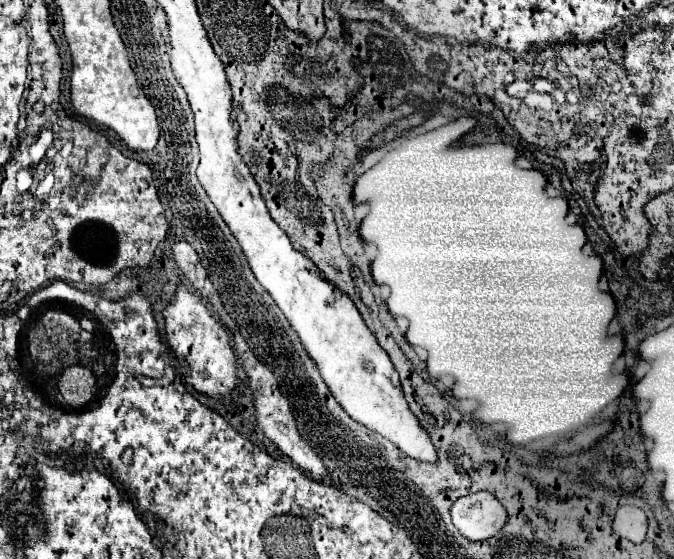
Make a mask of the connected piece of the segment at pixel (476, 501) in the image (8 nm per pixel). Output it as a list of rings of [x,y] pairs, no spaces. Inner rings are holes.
[[[474,492],[458,498],[450,514],[460,534],[474,540],[492,538],[506,522],[506,510],[490,492]]]

